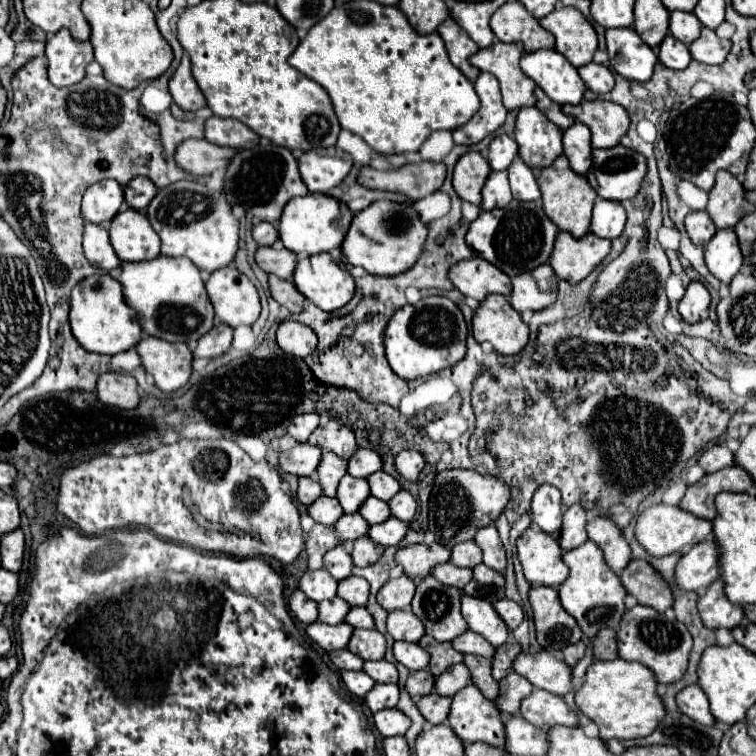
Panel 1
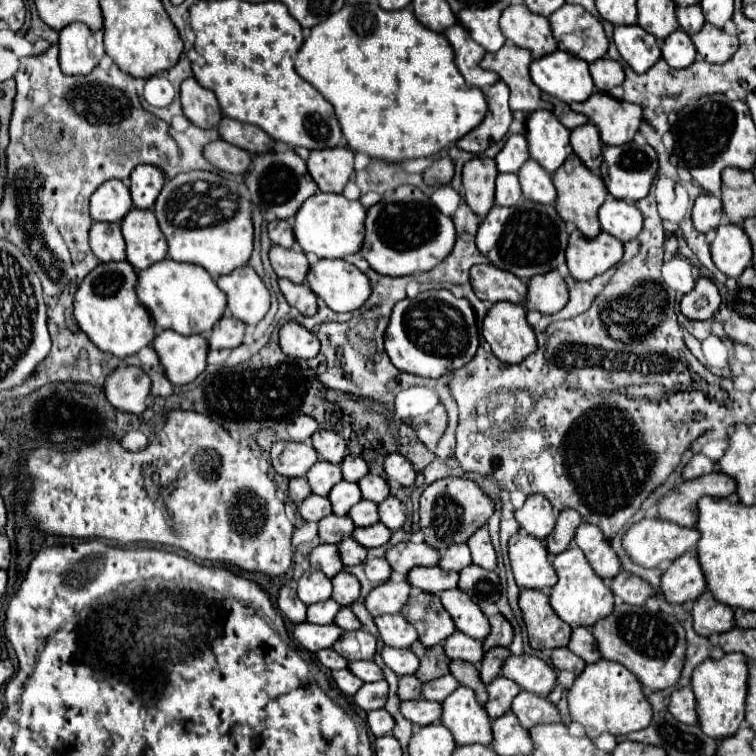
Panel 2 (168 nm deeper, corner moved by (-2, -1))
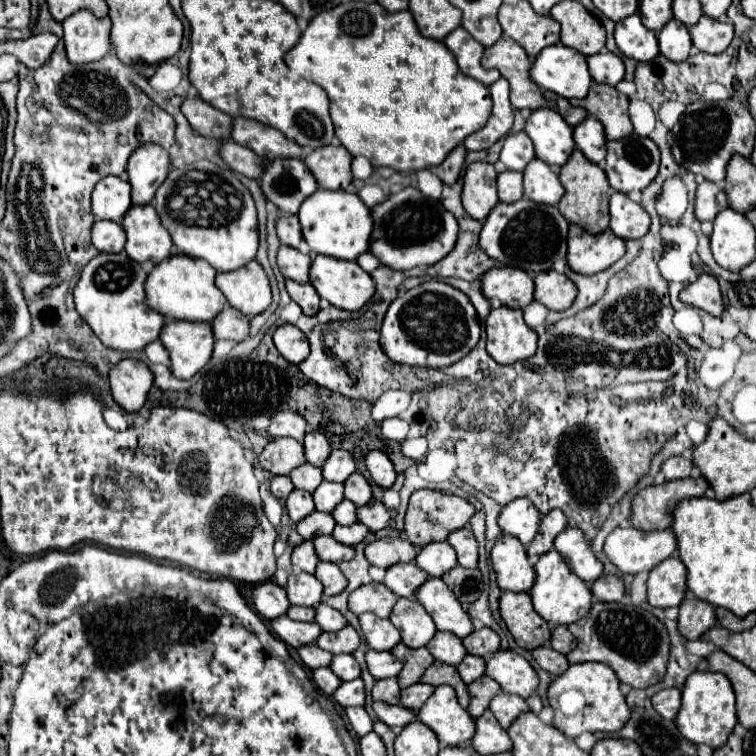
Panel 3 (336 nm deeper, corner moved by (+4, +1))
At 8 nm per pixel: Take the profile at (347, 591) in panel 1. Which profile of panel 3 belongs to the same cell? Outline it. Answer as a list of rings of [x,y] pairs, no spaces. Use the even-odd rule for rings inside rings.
[[[320,562],[314,576],[322,582],[326,596],[340,594],[348,584],[348,580],[342,576],[340,568],[336,564],[332,564],[332,562]]]

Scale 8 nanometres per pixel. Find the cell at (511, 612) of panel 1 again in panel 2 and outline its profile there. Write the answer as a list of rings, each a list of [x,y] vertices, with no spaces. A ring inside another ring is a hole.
[[[500,612],[490,616],[490,626],[492,626],[492,630],[484,640],[484,650],[490,650],[494,646],[510,646],[512,644],[514,628]]]

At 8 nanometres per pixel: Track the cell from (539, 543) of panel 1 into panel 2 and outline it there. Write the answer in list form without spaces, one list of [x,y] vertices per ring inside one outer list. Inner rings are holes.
[[[522,530],[510,538],[510,564],[520,588],[548,590],[556,584],[556,570],[548,560],[546,544]]]

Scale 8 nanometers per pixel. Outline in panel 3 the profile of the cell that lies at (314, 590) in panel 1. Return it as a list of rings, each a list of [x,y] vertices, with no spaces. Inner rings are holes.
[[[292,572],[288,576],[286,592],[292,606],[316,606],[322,596],[322,584],[314,574]]]

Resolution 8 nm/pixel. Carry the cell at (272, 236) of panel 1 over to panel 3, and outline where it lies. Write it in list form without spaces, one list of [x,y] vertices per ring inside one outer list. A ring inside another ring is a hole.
[[[282,214],[278,218],[278,238],[282,244],[286,246],[298,246],[302,240],[302,228],[300,228],[300,220],[296,214]]]

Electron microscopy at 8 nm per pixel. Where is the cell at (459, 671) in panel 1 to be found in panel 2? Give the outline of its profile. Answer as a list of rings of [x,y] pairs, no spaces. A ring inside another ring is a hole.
[[[452,674],[440,676],[432,682],[426,682],[422,686],[422,696],[426,700],[434,700],[434,702],[444,702],[460,684],[456,684],[456,678],[452,678]]]

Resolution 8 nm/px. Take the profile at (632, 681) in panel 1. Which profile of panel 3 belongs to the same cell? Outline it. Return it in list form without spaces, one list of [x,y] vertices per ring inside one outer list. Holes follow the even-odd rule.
[[[600,662],[572,664],[548,686],[548,702],[554,708],[554,728],[564,736],[576,738],[582,732],[616,732],[630,718],[630,708],[620,692],[614,670]]]

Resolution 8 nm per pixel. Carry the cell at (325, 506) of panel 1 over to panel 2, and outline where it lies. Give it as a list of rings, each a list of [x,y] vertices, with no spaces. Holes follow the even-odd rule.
[[[312,494],[310,498],[306,498],[302,502],[302,506],[298,510],[300,510],[304,520],[308,520],[308,522],[320,522],[322,518],[332,514],[332,504],[328,502],[328,498]]]

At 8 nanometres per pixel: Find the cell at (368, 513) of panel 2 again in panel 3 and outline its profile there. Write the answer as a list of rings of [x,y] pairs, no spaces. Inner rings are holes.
[[[342,500],[330,514],[340,526],[350,526],[356,522],[356,506],[350,500]]]

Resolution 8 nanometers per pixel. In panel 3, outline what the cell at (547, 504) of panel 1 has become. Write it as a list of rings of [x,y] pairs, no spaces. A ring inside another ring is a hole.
[[[518,498],[502,508],[498,516],[498,526],[502,528],[502,532],[516,536],[524,546],[528,546],[538,532],[540,514],[534,504],[530,504],[530,500]]]

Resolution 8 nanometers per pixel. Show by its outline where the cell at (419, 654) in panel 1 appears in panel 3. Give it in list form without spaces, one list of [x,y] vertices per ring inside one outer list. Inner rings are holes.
[[[378,650],[366,652],[366,666],[368,666],[368,672],[374,676],[374,680],[398,676],[398,672],[402,670],[402,662],[390,656],[390,652],[378,652]]]

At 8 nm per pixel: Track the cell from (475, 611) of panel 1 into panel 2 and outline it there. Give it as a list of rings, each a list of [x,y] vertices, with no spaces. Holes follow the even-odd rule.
[[[452,588],[452,590],[444,590],[440,598],[460,632],[476,640],[484,640],[488,636],[490,632],[488,618],[480,610],[480,606],[476,606],[476,602],[472,602],[464,592],[460,592],[458,588]]]

